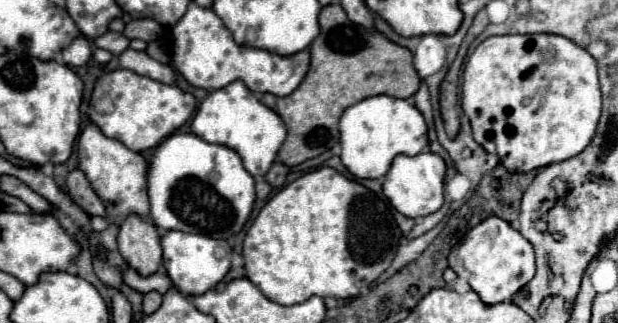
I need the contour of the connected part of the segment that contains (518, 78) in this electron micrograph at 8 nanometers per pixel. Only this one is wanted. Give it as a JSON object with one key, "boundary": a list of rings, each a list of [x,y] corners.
{"boundary":[[[535,33],[535,35],[495,35],[495,37],[487,37],[469,57],[469,61],[465,63],[465,71],[463,71],[463,91],[461,91],[461,107],[465,111],[465,115],[471,121],[473,127],[473,139],[485,147],[485,151],[489,153],[497,153],[499,161],[505,165],[507,171],[511,173],[527,173],[533,169],[541,169],[547,167],[551,163],[559,163],[565,159],[571,159],[575,155],[579,155],[591,141],[597,123],[599,123],[599,115],[601,115],[601,91],[599,91],[599,77],[597,77],[597,63],[593,59],[593,55],[589,51],[585,51],[583,47],[579,47],[577,43],[571,43],[571,39],[563,37],[563,35],[547,35],[547,33]]]}

